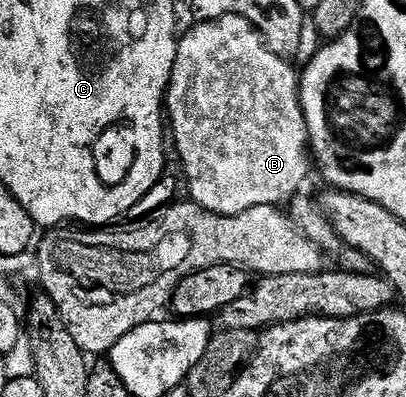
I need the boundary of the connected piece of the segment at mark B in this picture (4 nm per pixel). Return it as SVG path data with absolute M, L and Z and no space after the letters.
M228 16L217 20L193 23L188 33L179 37L176 46L176 61L172 77L166 93L166 120L170 125L170 140L176 143L178 163L182 169L183 179L188 179L188 192L191 203L202 206L219 216L242 214L242 210L250 210L254 206L280 206L293 194L299 193L308 176L310 168L310 145L308 143L308 124L304 120L304 111L300 105L300 86L297 69L292 69L287 59L277 56L264 44L258 29L246 18Z

